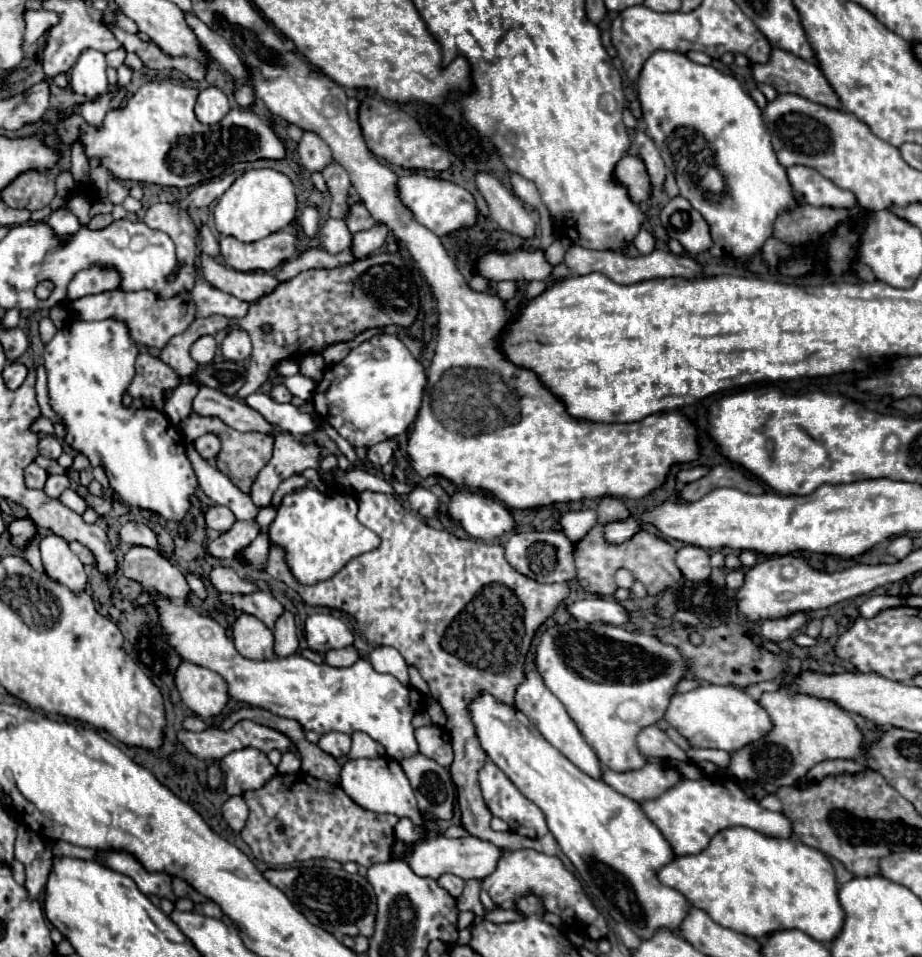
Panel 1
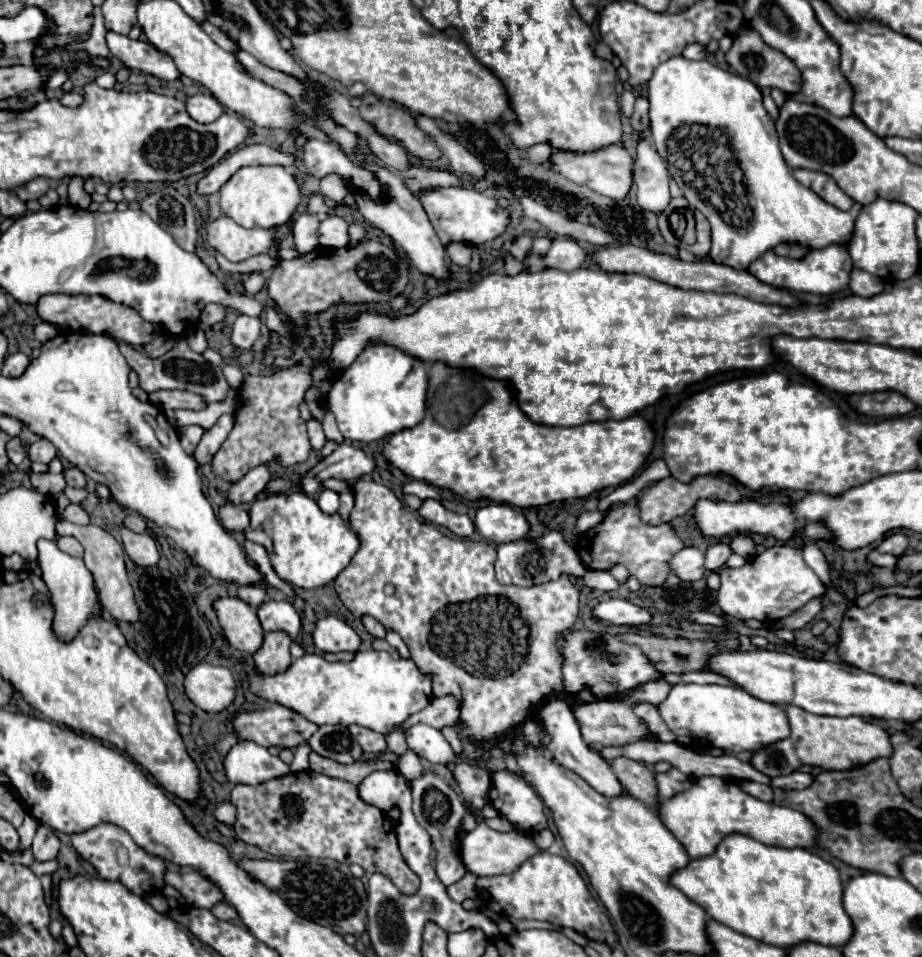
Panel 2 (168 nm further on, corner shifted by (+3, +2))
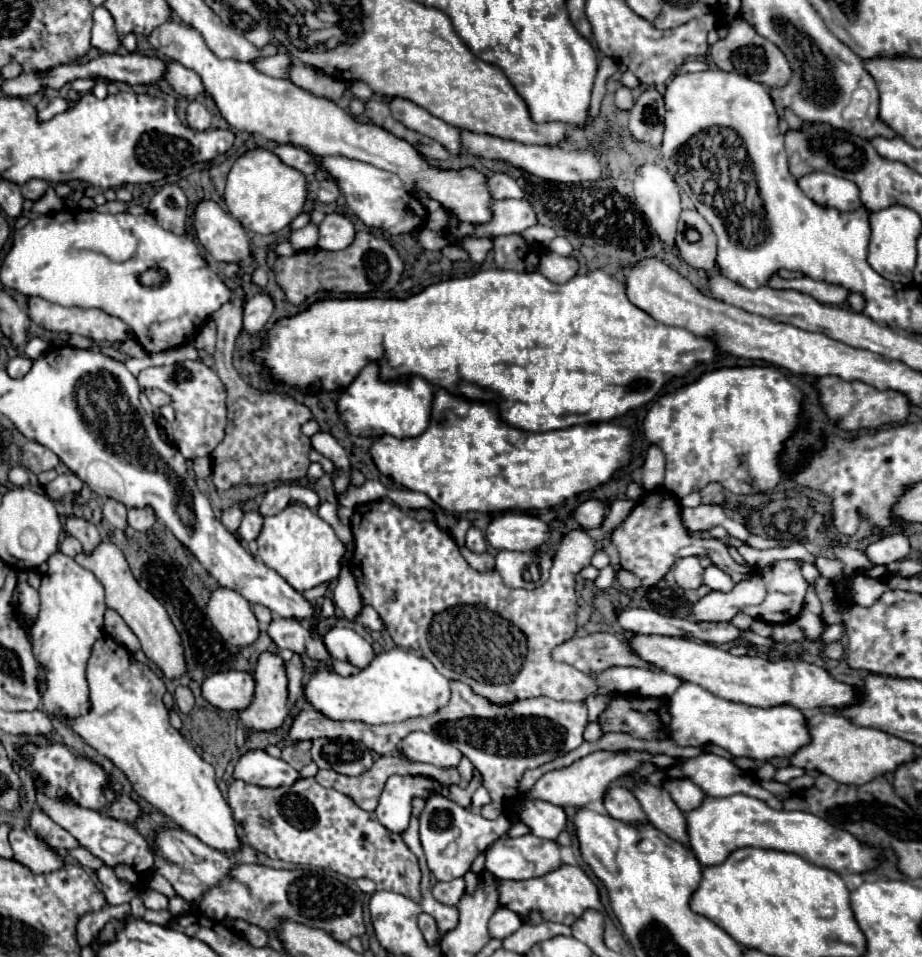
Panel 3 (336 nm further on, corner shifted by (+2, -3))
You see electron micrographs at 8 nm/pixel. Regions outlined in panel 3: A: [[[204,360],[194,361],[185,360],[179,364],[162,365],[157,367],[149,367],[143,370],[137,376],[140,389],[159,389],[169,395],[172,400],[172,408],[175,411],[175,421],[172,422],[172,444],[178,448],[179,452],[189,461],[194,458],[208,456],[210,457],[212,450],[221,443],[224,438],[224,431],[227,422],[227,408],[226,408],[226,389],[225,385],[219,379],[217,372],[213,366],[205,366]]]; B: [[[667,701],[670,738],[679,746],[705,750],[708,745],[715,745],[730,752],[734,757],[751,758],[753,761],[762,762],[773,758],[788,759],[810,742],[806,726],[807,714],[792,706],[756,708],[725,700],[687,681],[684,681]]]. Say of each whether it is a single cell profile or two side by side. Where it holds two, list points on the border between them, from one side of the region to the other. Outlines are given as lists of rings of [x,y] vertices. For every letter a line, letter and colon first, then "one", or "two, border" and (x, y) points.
A: one
B: one

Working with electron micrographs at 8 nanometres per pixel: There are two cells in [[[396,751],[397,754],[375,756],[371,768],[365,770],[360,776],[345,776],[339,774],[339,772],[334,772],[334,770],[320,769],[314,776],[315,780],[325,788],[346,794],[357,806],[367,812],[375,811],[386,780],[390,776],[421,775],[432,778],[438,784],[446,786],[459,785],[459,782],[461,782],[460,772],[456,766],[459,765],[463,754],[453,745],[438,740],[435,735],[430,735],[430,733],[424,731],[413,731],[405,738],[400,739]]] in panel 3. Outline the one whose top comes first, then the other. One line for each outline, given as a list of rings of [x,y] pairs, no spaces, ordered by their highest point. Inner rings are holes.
[[[413,731],[400,739],[396,751],[411,762],[431,764],[438,768],[456,767],[463,756],[458,748],[424,731]]]
[[[399,754],[375,756],[371,768],[365,770],[360,776],[345,776],[339,774],[339,772],[334,772],[334,770],[320,769],[314,777],[321,786],[346,794],[346,796],[349,796],[362,810],[373,812],[376,806],[378,806],[378,801],[385,787],[386,780],[394,775],[426,776],[436,780],[438,784],[446,786],[459,785],[459,782],[461,782],[460,772],[456,767],[438,768],[438,766],[431,764],[411,762]]]

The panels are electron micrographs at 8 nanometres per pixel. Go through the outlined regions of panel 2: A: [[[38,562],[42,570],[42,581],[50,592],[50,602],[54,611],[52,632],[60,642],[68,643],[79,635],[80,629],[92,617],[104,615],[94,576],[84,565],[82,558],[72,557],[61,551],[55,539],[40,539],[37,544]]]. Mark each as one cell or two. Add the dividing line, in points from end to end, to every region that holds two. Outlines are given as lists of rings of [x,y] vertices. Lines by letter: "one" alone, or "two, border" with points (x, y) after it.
A: one

